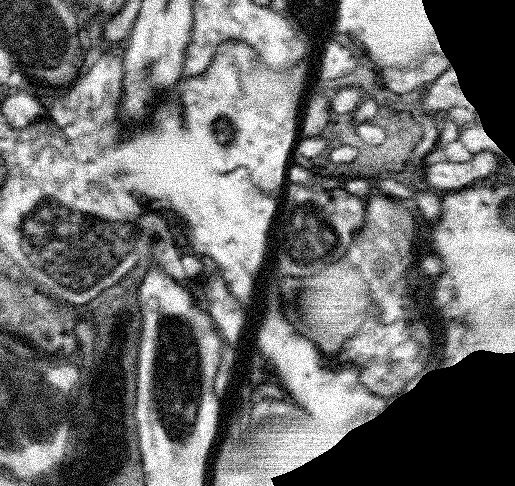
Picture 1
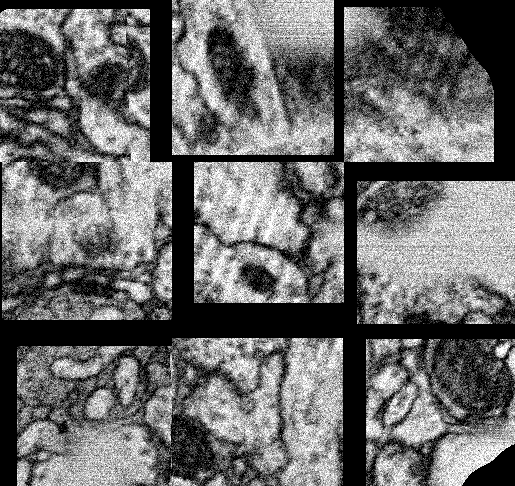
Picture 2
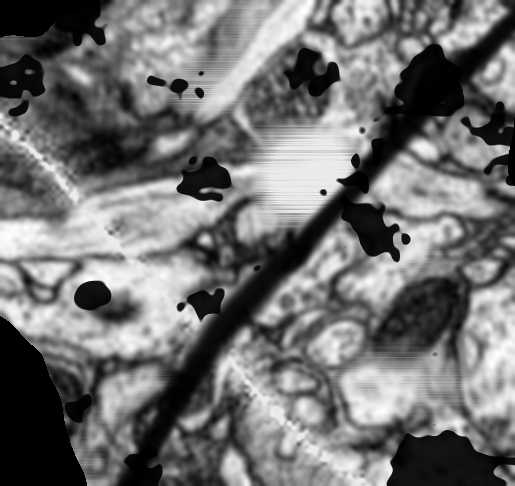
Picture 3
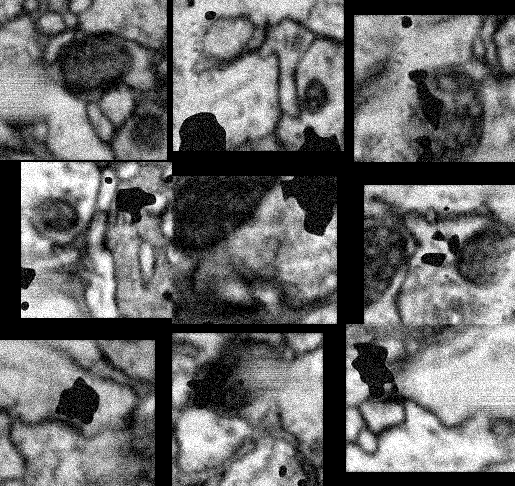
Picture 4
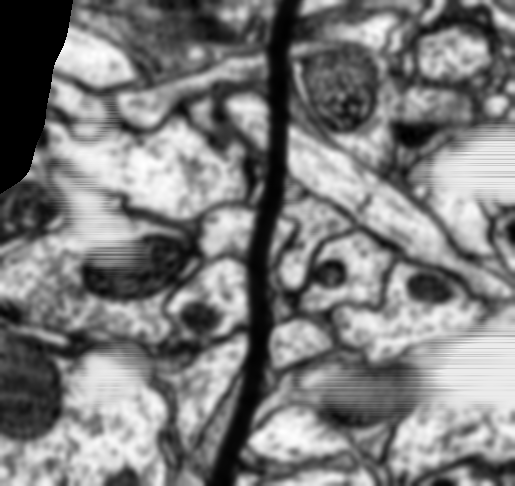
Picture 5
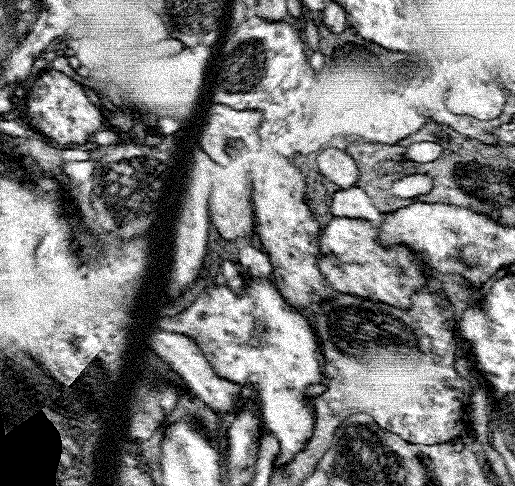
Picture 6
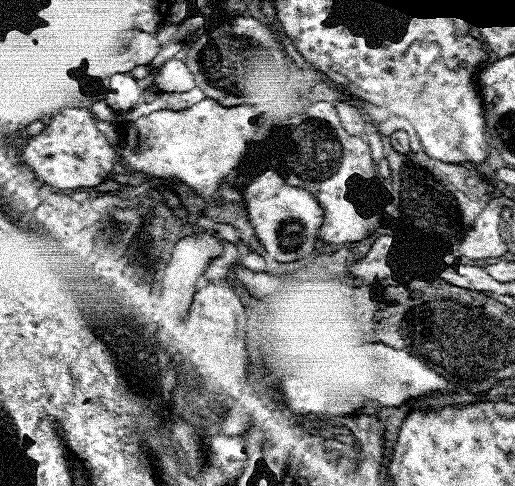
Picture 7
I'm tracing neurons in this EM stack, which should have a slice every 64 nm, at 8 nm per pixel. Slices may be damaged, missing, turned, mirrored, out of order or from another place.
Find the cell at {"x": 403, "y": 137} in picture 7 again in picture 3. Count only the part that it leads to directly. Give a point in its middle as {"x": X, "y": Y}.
{"x": 482, "y": 271}

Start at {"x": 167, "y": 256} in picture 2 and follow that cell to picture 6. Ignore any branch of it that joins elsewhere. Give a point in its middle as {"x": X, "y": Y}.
{"x": 230, "y": 136}

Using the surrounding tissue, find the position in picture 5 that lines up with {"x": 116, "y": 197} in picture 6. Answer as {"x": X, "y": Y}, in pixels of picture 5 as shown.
{"x": 332, "y": 65}

